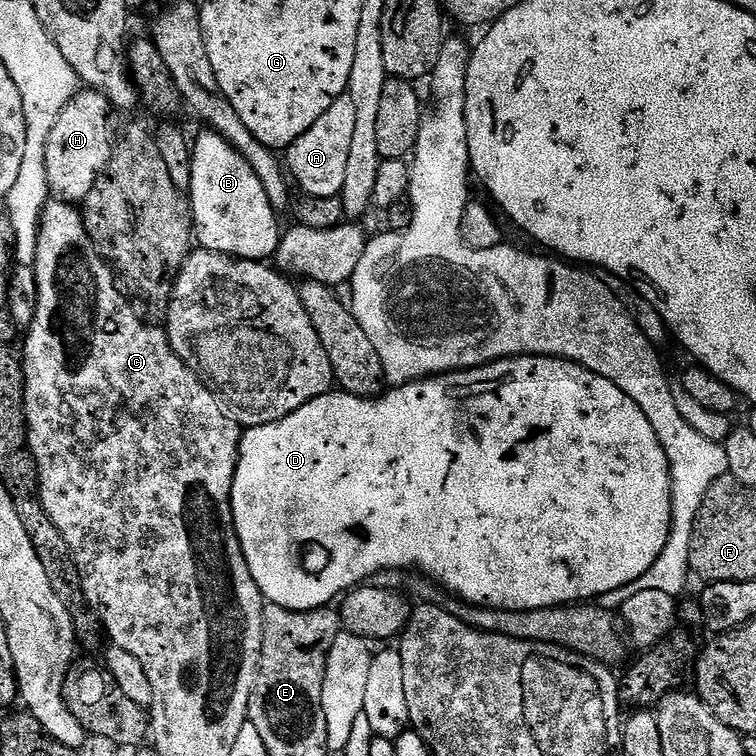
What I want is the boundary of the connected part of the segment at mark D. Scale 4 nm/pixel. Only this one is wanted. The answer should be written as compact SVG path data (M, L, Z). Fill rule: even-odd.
M512 356L512 357L510 357L510 359L509 359L509 360L495 360L495 361L494 361L494 362L490 362L490 363L489 363L489 364L483 364L483 365L482 365L482 366L478 366L478 367L477 367L477 368L464 368L464 369L462 369L462 371L460 371L460 372L441 372L441 373L440 373L440 375L438 375L438 376L428 376L428 377L427 377L427 378L425 378L425 379L424 379L424 380L415 380L415 381L414 381L414 382L412 382L412 383L410 383L410 384L397 384L397 385L395 385L395 386L392 386L392 387L389 387L389 388L388 388L388 389L387 389L387 391L385 391L385 392L384 392L384 393L383 393L383 394L381 394L381 395L379 395L379 396L373 396L373 397L370 397L370 396L355 396L355 395L354 395L354 394L350 394L350 393L349 393L349 392L346 392L346 391L343 391L343 390L333 390L333 391L330 391L330 392L327 392L327 393L326 393L326 394L325 394L325 396L319 396L319 397L318 397L318 398L314 398L314 399L313 399L313 400L311 400L311 401L310 401L310 402L306 402L306 406L302 406L302 407L301 407L301 408L299 408L299 409L298 409L298 410L294 410L294 414L290 414L290 415L289 415L289 416L287 416L287 417L286 417L286 418L282 418L282 419L281 419L281 420L279 420L279 421L278 421L278 422L270 422L270 423L269 423L269 424L267 424L267 425L266 425L266 426L258 426L258 427L257 427L257 428L250 428L250 429L247 429L247 431L245 431L245 432L244 432L244 433L243 433L243 435L241 435L241 437L240 437L240 461L239 461L239 462L238 462L238 466L237 466L237 467L236 467L236 477L235 477L235 478L234 478L234 486L233 486L233 487L232 487L232 513L233 513L233 514L234 514L234 524L235 524L235 526L236 526L236 533L237 533L237 534L238 534L238 538L239 538L239 539L240 539L240 545L241 545L241 546L242 546L242 554L243 554L243 555L244 555L244 557L245 557L245 558L246 558L246 562L247 562L247 563L248 563L248 565L249 565L249 566L250 566L250 574L251 574L251 575L252 575L252 577L253 577L253 578L254 578L254 582L258 582L258 590L259 590L259 591L260 591L260 592L261 592L261 594L263 594L263 595L264 595L264 599L265 599L265 601L267 601L267 603L270 603L270 604L277 604L277 605L278 605L278 606L282 606L282 607L283 607L283 608L285 608L285 609L286 609L286 610L294 610L294 611L295 611L295 612L309 612L309 611L310 611L310 610L314 610L314 609L315 609L315 608L326 608L326 607L329 607L329 605L331 605L331 604L332 604L332 603L333 603L333 601L332 601L332 599L334 599L334 598L335 598L335 596L336 596L336 595L338 595L338 596L337 596L337 597L339 597L339 596L340 596L340 595L341 595L341 594L347 594L347 593L349 593L349 592L351 592L351 591L353 591L353 590L355 590L355 589L357 589L357 588L359 588L359 587L361 587L361 585L363 585L363 584L364 584L364 583L365 583L365 582L368 582L368 581L371 581L371 580L368 580L368 579L370 579L370 578L371 578L371 576L376 576L376 575L378 575L378 574L379 574L379 572L392 572L392 571L394 571L394 570L395 570L395 568L416 568L416 569L412 569L412 570L415 570L415 571L416 571L416 572L417 572L417 573L420 573L420 574L423 574L423 575L424 575L424 576L425 576L425 577L427 577L427 579L429 579L429 580L431 580L431 581L433 581L433 582L435 582L435 583L436 583L436 584L437 584L437 585L439 585L439 587L441 587L441 588L443 588L443 589L444 589L444 591L445 591L445 593L448 593L448 594L451 594L451 595L452 595L452 596L453 596L453 597L455 597L455 599L457 599L457 600L462 600L462 601L464 601L464 603L465 603L465 604L475 604L475 605L477 605L477 606L483 606L483 607L485 607L485 608L501 608L501 609L502 609L502 610L520 610L520 611L522 611L522 612L529 612L529 611L530 611L530 610L542 610L542 609L543 609L543 608L558 608L558 607L561 607L561 606L576 606L576 605L579 605L579 604L580 604L580 603L581 603L581 602L592 602L592 601L595 601L595 600L596 600L596 599L597 599L597 598L596 598L596 597L595 597L595 596L608 596L608 595L610 595L610 594L611 594L611 592L616 592L616 591L618 591L618 590L619 590L619 588L624 588L624 587L626 587L626 586L627 586L627 584L628 584L628 587L629 587L629 586L632 586L632 585L635 585L635 583L636 583L636 580L637 580L637 579L638 579L638 578L642 578L642 577L643 577L643 576L645 576L645 574L646 574L646 573L648 573L648 571L650 571L650 569L652 569L652 567L653 567L653 566L654 566L654 562L655 562L655 561L656 561L656 560L657 560L657 558L659 558L659 557L660 557L660 555L661 555L661 554L662 554L662 550L663 550L663 549L664 549L664 547L665 547L665 546L666 546L666 544L667 544L667 542L668 542L668 535L669 535L669 534L670 534L670 532L671 532L671 530L672 530L672 468L671 468L671 466L669 466L669 465L668 465L668 459L667 459L667 458L666 458L666 450L665 450L665 449L664 449L664 447L663 447L663 446L662 446L662 442L658 442L658 434L654 434L654 426L650 426L650 418L646 418L646 414L642 414L642 410L638 410L638 402L634 402L634 398L630 398L630 397L629 397L629 396L627 396L627 395L626 395L626 394L622 394L622 390L618 390L618 386L614 386L614 382L610 382L610 381L609 381L609 380L607 380L607 379L606 379L606 378L602 378L602 377L601 377L601 376L599 376L599 375L598 375L598 374L594 374L594 373L593 373L593 372L591 372L591 371L590 371L590 370L586 370L586 369L585 369L585 368L584 368L584 367L583 367L583 366L582 366L582 365L580 365L580 364L575 364L575 363L574 363L574 362L570 362L570 361L569 361L569 360L559 360L559 358L557 358L557 356Z

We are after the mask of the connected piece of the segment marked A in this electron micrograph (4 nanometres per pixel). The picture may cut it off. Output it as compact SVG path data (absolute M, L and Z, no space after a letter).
M346 94L339 96L334 106L330 106L330 110L326 110L326 114L322 114L322 118L318 118L318 122L314 122L314 126L310 126L306 134L302 134L302 138L298 138L287 148L287 171L295 187L297 184L303 195L314 198L339 196L342 182L346 179L346 162L350 159L350 145L354 139L357 115L354 98Z

